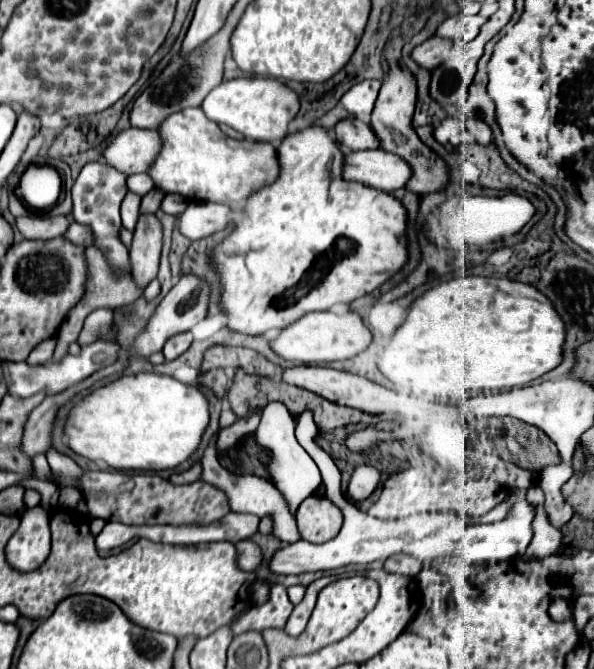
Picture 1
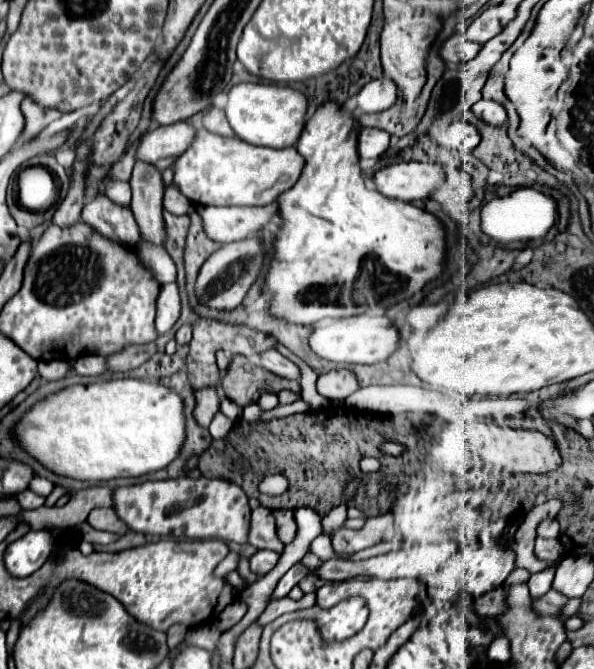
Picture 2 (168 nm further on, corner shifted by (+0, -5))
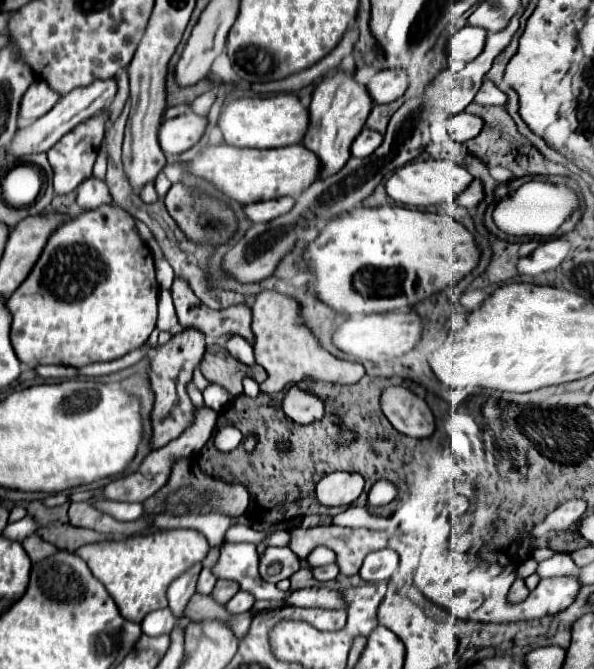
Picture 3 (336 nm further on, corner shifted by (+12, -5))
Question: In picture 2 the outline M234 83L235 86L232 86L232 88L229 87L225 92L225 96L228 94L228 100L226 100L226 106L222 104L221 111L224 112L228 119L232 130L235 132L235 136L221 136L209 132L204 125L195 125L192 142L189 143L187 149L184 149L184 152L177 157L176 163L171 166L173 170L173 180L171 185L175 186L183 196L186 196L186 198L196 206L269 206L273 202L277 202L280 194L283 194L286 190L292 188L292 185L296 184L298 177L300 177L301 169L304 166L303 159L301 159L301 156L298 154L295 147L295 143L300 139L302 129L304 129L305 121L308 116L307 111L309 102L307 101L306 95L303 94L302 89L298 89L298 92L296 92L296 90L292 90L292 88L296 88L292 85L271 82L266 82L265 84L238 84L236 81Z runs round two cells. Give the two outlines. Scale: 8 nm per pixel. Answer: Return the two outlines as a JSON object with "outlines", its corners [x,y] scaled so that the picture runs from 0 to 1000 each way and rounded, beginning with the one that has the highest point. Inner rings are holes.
{"outlines":[[[[448,123],[446,126],[401,126],[384,132],[380,158],[374,155],[372,166],[377,167],[391,194],[399,206],[429,218],[444,218],[475,223],[497,218],[505,208],[508,193],[519,173],[520,152],[508,133],[485,126],[466,126]]],[[[328,187],[325,209],[288,248],[295,278],[330,308],[453,308],[505,265],[510,238],[497,218],[475,223],[429,218],[399,203],[379,205]]]]}

